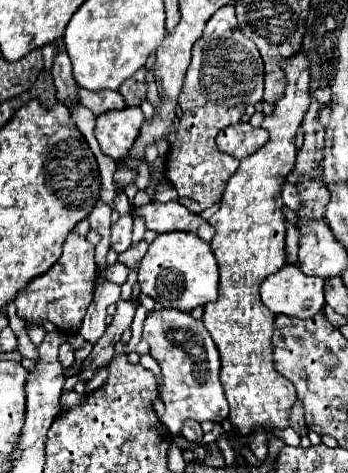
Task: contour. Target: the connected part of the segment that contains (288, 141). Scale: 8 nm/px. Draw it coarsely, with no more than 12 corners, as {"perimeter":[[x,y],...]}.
{"perimeter":[[309,59],[229,179],[203,325],[241,437],[289,427],[295,387],[273,367],[259,285],[285,263],[281,183],[309,109]]}

